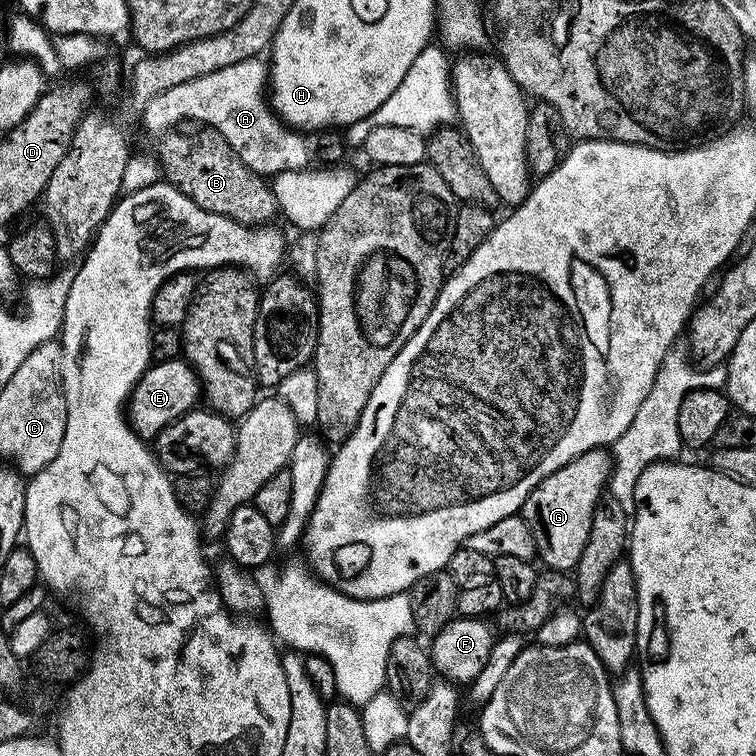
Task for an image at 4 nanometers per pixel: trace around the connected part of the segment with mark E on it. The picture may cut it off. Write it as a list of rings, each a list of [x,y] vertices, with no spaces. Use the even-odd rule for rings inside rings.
[[[177,358],[170,361],[155,361],[145,370],[140,381],[134,386],[132,395],[128,397],[128,423],[140,435],[141,440],[152,442],[159,432],[170,426],[170,422],[182,418],[182,414],[193,411],[201,400],[200,379],[187,360]]]

